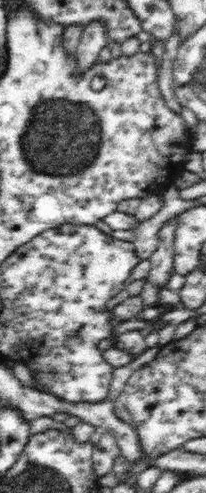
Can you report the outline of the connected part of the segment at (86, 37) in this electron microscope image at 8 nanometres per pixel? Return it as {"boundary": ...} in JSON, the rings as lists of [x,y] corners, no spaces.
{"boundary":[[[91,21],[84,27],[75,53],[79,75],[98,61],[101,48],[107,46],[107,35],[103,21]]]}

